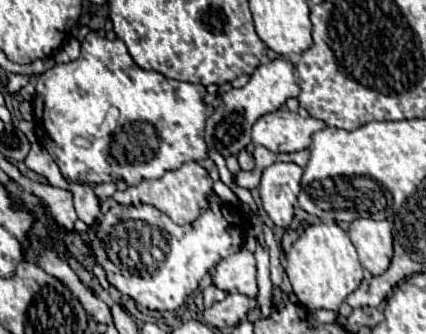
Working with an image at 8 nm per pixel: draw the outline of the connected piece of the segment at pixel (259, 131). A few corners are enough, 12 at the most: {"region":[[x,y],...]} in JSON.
{"region":[[288,109],[262,115],[252,143],[274,153],[310,147],[326,123]]}

